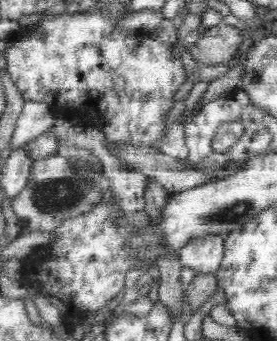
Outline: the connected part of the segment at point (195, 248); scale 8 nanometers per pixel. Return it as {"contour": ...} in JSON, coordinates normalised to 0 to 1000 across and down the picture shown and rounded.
{"contour":[[[798,689],[704,695],[646,727],[646,754],[668,783],[711,798],[773,798],[805,748],[809,698]]]}

